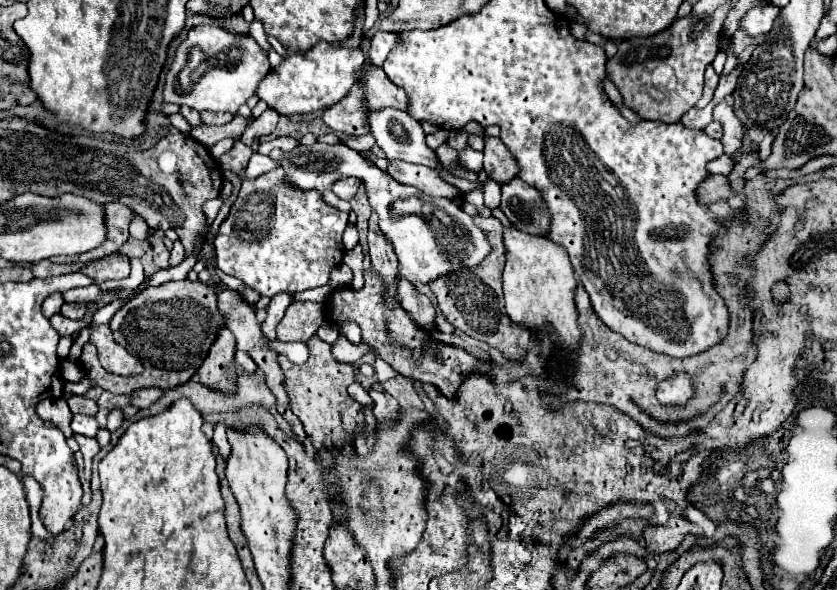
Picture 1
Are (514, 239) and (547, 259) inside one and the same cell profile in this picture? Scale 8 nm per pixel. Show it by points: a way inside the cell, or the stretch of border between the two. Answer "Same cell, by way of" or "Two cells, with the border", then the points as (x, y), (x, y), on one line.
Same cell, by way of (527, 252)

